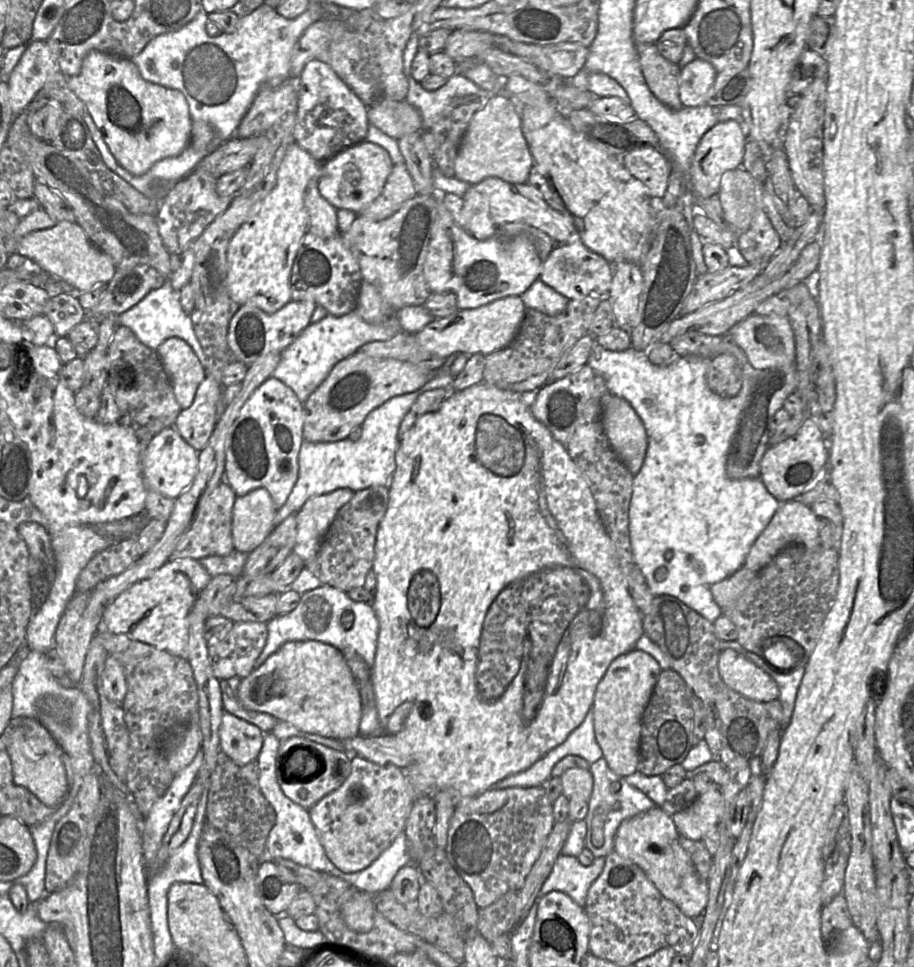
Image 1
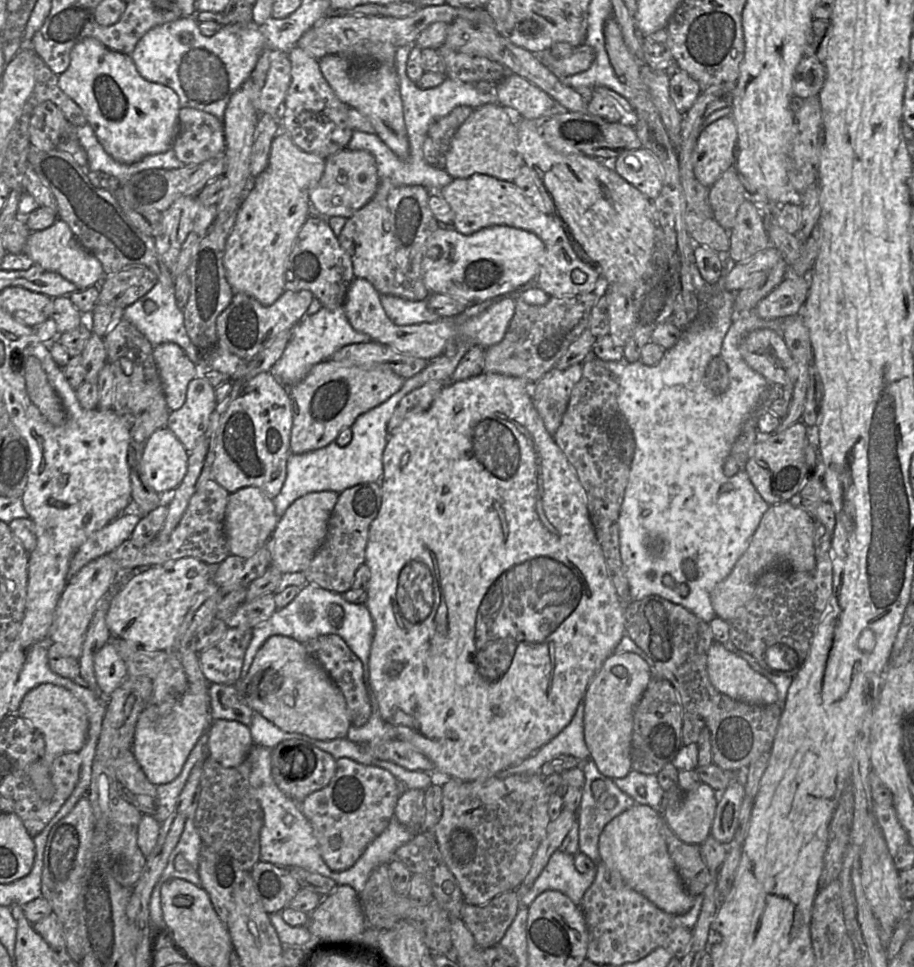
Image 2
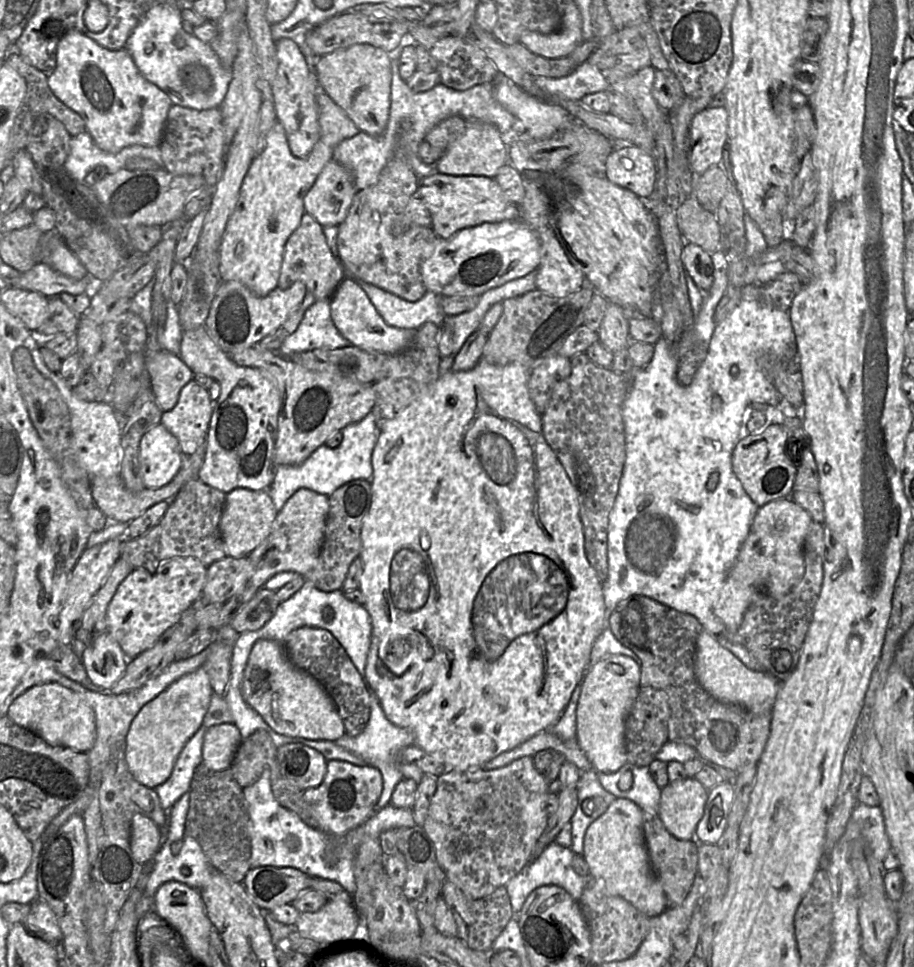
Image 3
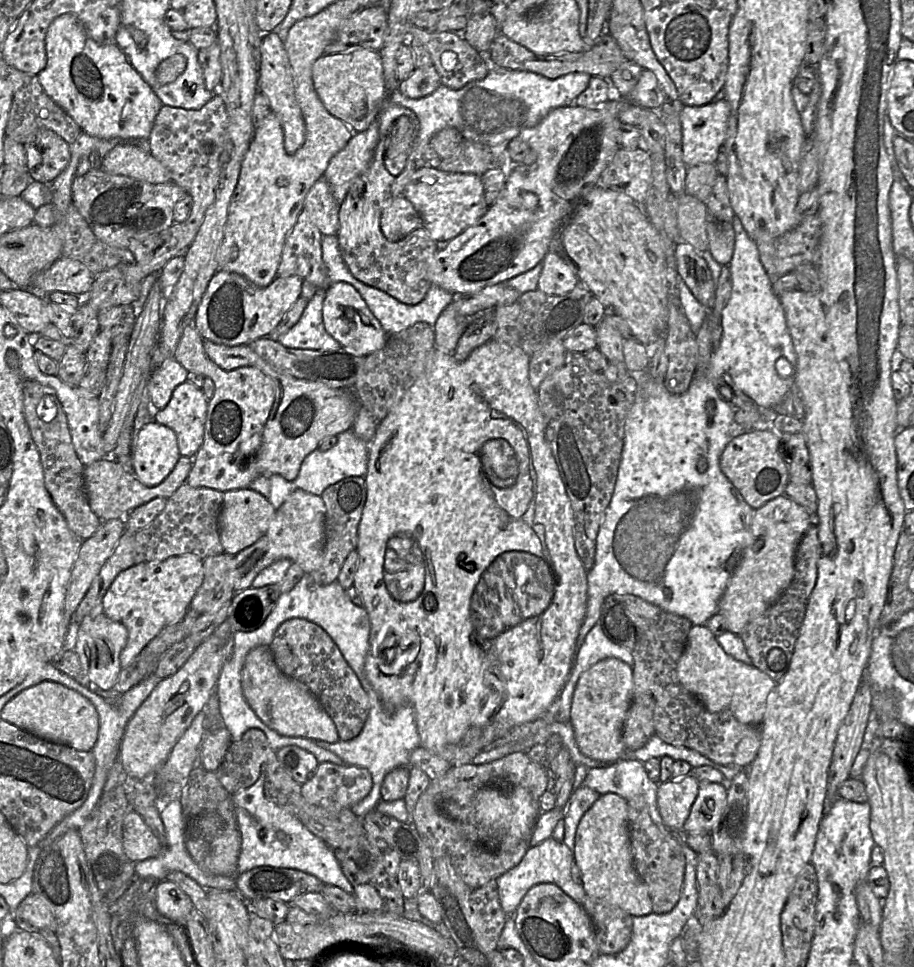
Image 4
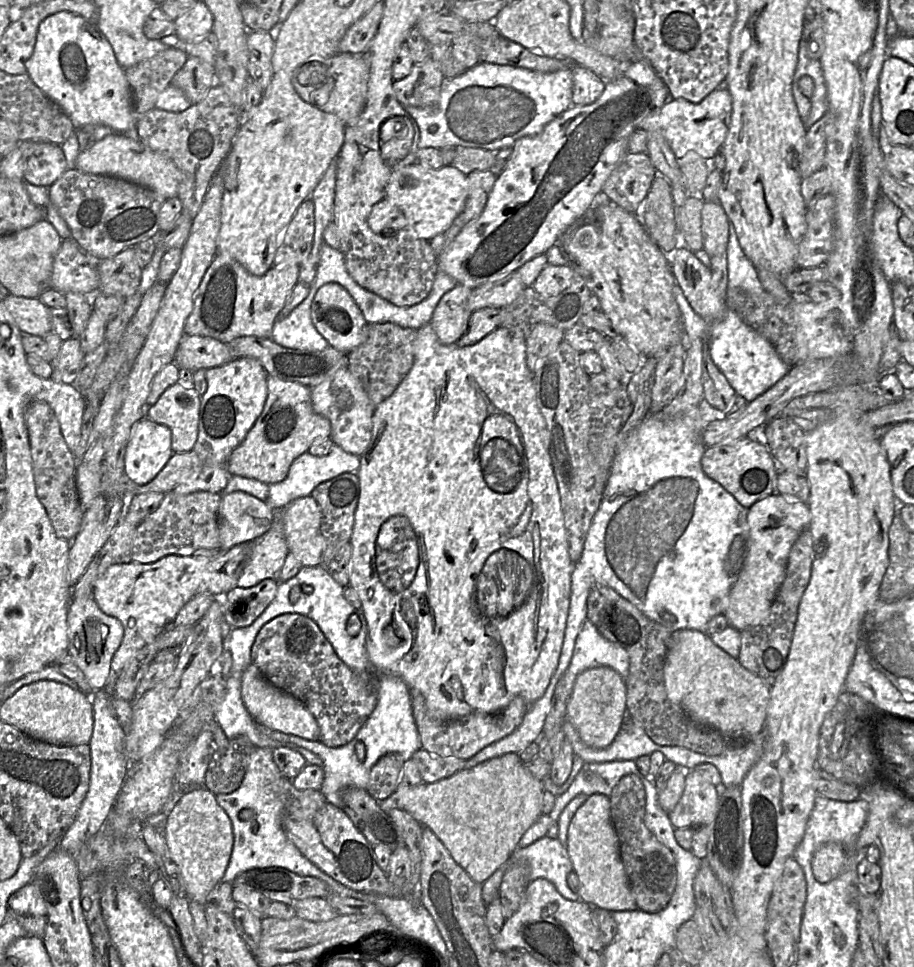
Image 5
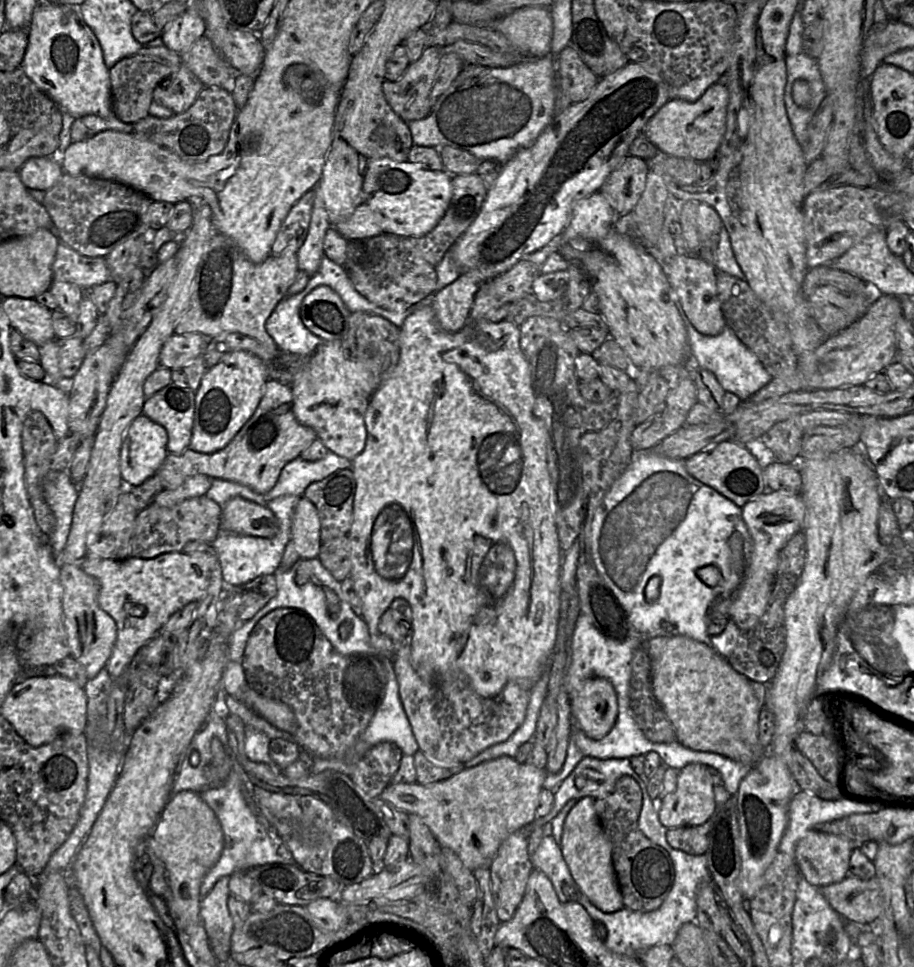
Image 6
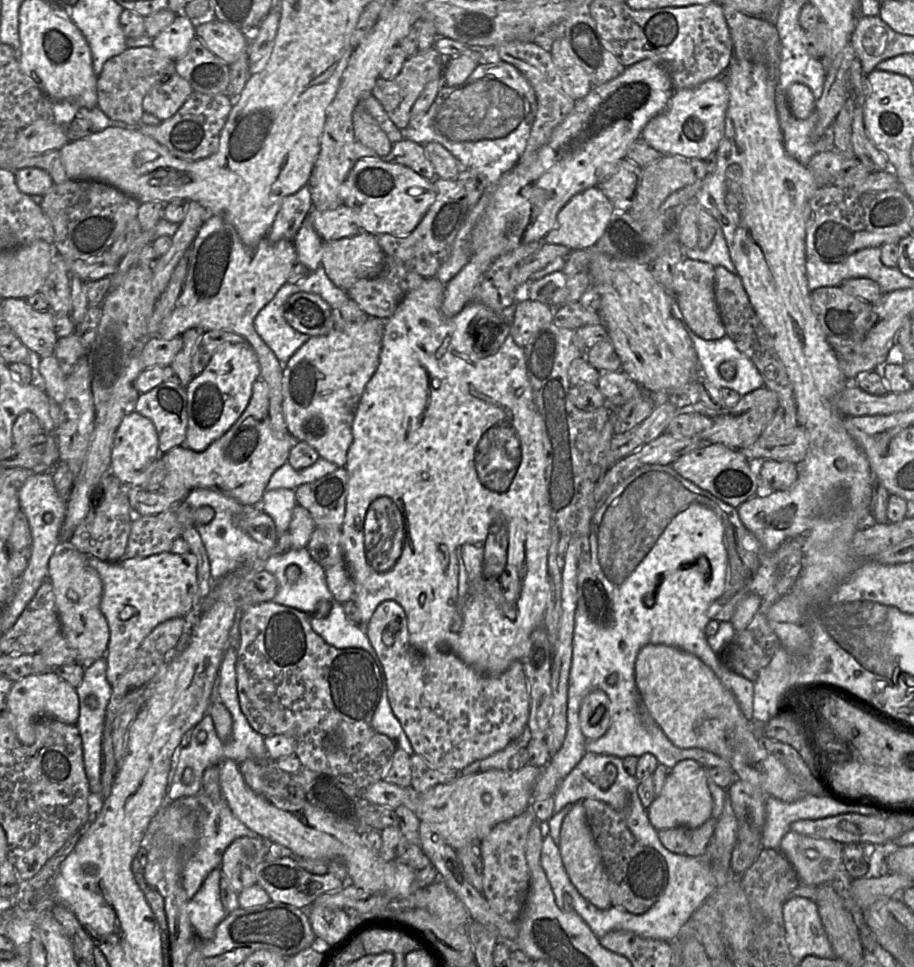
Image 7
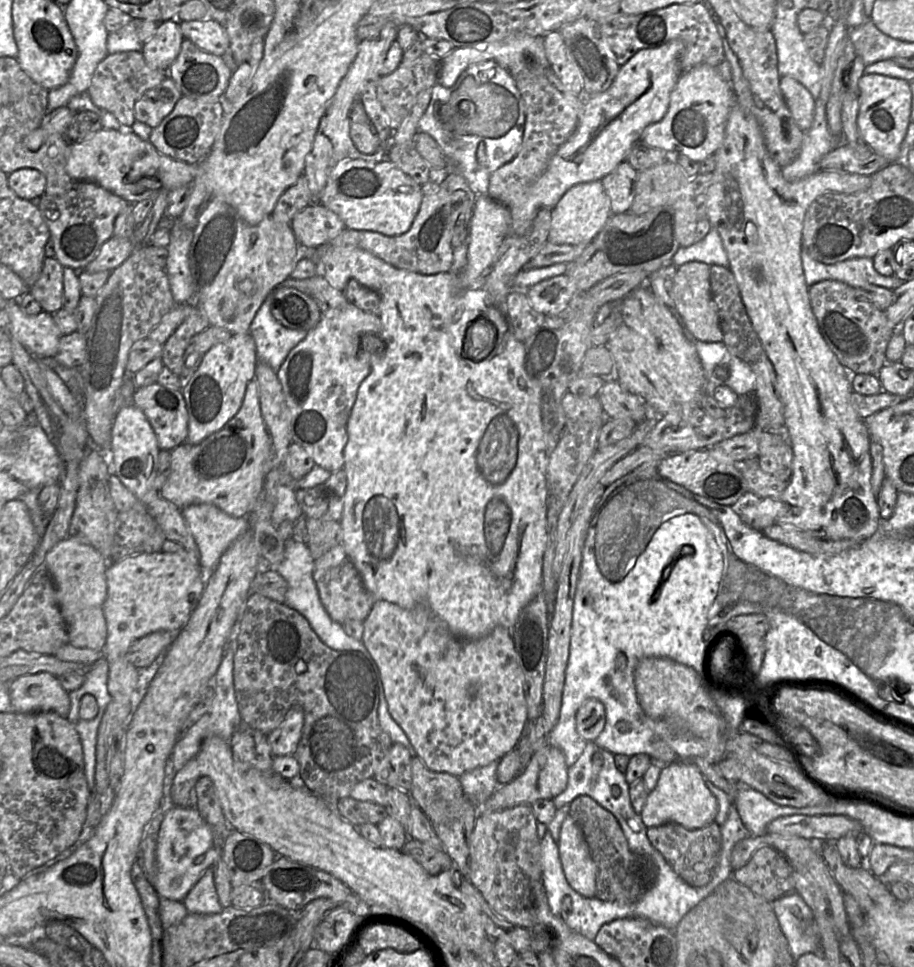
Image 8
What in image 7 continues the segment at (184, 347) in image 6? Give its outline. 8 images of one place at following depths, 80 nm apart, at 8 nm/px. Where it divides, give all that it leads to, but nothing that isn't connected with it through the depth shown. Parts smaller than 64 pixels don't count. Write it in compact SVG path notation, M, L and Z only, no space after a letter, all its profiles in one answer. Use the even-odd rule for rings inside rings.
M158 336L149 337L141 345L143 362L147 368L155 365L170 366L182 347L181 336L176 336L173 339L162 339Z

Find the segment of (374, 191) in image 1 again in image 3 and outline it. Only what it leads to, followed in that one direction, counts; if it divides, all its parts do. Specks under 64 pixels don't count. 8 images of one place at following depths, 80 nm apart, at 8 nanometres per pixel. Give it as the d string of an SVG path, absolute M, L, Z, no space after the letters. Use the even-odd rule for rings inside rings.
M331 159L304 198L305 212L323 227L339 226L357 191L353 174Z

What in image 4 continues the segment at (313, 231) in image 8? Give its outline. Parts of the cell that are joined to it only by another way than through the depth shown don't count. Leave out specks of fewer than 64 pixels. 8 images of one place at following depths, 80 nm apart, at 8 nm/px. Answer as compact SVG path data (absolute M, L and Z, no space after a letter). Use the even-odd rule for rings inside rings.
M401 196L383 210L380 228L383 235L391 242L405 238L413 230L423 226L423 221L413 204Z

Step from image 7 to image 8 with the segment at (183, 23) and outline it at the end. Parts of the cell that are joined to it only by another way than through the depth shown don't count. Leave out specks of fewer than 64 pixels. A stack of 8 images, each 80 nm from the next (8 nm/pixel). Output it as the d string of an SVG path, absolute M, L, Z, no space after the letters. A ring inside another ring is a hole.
M176 18L159 23L154 35L141 50L148 67L168 70L178 56L183 40L184 36Z

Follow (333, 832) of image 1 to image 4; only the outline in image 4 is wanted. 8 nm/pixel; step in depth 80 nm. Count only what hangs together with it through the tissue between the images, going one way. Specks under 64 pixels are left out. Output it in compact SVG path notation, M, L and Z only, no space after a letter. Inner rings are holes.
M324 762L319 763L312 777L301 785L301 791L310 804L352 811L370 793L372 785L372 776L366 768Z

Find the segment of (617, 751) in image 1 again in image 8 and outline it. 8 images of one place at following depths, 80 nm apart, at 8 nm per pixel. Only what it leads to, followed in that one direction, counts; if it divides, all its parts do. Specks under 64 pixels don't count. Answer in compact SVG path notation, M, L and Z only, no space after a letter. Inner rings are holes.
M595 698L586 699L576 713L576 730L587 742L594 741L605 726L605 707Z

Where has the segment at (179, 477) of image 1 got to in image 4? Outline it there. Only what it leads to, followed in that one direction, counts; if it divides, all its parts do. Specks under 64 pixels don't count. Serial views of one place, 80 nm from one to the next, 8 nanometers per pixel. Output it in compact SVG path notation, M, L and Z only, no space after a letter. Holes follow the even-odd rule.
M150 421L137 437L133 474L144 485L156 486L167 478L181 456L175 432L163 424Z

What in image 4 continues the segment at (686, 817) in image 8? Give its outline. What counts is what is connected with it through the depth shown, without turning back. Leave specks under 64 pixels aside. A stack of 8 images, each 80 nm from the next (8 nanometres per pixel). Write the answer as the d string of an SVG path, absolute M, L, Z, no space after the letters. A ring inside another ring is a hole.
M699 782L697 797L683 826L684 834L711 834L720 822L726 799L726 785Z

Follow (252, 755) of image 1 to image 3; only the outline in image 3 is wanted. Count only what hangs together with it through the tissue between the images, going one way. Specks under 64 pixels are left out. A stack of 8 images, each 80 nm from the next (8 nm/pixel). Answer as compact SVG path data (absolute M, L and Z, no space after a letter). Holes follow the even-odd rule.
M234 723L212 726L204 736L201 763L213 771L229 769L242 740Z

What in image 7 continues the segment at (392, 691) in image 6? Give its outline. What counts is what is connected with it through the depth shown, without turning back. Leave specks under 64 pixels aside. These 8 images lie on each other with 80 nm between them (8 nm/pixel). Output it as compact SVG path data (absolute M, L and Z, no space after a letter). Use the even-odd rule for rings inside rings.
M386 679L381 699L372 718L372 726L378 733L384 734L392 739L397 747L402 748L410 756L414 753L410 740L392 711L388 698Z

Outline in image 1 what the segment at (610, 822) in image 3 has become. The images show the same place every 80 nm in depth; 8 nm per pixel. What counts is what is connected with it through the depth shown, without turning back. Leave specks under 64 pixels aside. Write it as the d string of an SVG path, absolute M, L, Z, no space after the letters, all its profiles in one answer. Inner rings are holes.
M660 807L624 819L614 837L613 851L637 864L661 895L672 901L687 917L702 915L708 901L708 882L699 875L680 844L680 834Z

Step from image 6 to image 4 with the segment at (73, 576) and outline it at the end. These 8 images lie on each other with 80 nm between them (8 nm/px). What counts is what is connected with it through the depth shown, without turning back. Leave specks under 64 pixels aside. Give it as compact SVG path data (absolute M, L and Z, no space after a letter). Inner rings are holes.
M104 612L97 616L86 616L78 625L74 651L79 657L92 684L103 691L109 691L119 678L122 667L120 654L126 645L128 633L126 627L107 617Z

